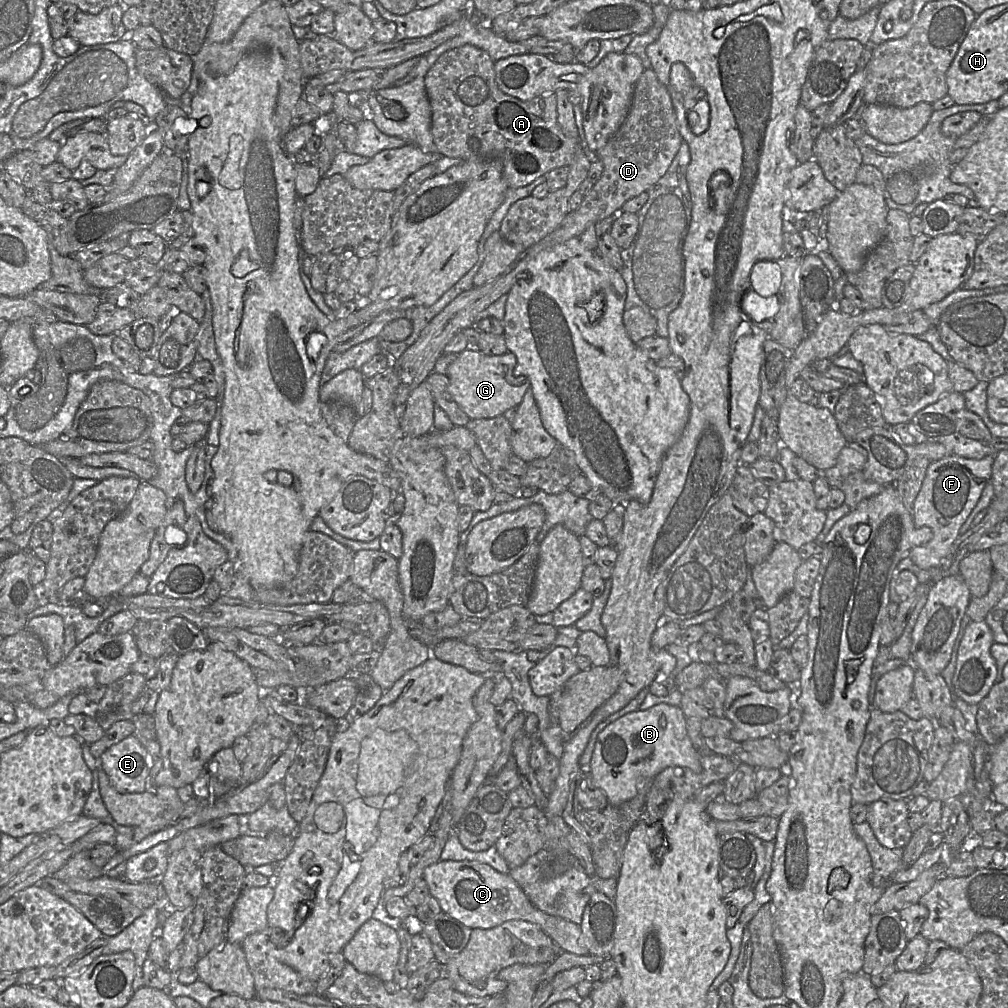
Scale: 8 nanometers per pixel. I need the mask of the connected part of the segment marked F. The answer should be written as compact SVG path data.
M948 456L931 462L928 466L920 491L912 507L912 518L916 527L929 527L932 539L924 545L916 546L908 557L922 569L939 566L959 537L959 530L976 506L986 484L991 482L995 456L970 459Z

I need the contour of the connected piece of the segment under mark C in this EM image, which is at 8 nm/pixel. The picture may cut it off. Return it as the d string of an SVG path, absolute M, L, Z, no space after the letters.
M440 860L424 869L429 894L439 903L442 911L465 926L490 929L510 920L524 920L539 926L565 952L588 955L585 939L578 924L538 910L517 882L491 866L478 861Z

